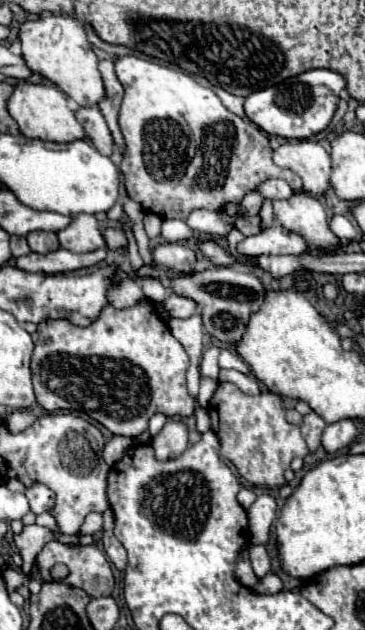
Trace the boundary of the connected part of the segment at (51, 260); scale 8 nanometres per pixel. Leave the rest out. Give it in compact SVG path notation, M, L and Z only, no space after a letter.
M58 248L48 254L30 252L26 256L16 258L16 266L26 272L44 272L44 274L64 274L74 272L80 268L90 268L106 260L106 248L88 252L88 254L74 254L70 250Z

